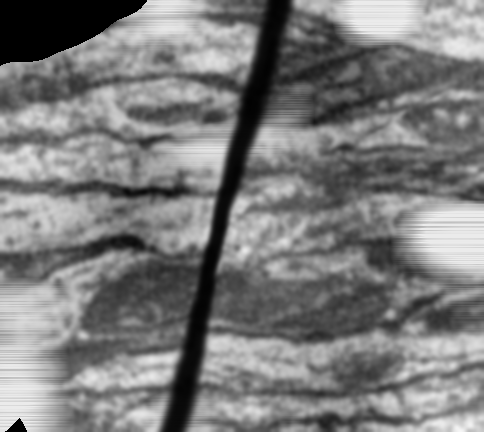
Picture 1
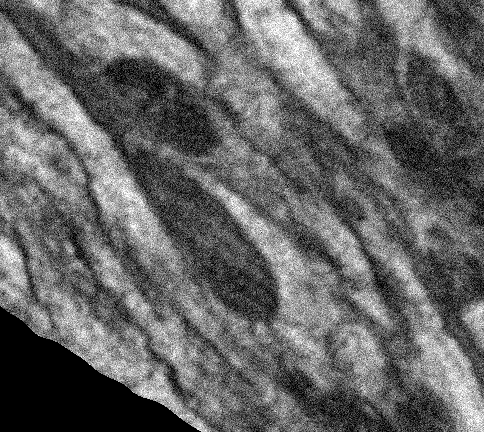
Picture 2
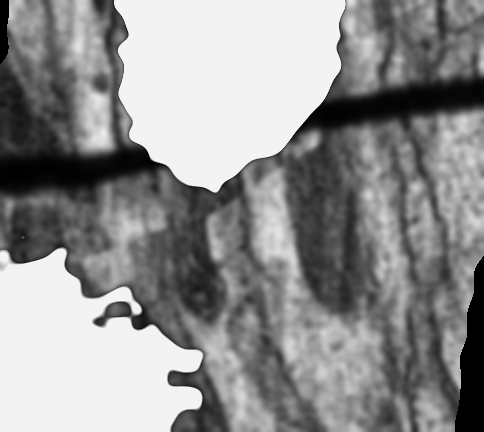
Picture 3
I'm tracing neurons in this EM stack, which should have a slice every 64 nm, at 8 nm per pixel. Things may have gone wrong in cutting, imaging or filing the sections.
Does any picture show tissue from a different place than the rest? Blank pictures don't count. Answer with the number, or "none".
none

